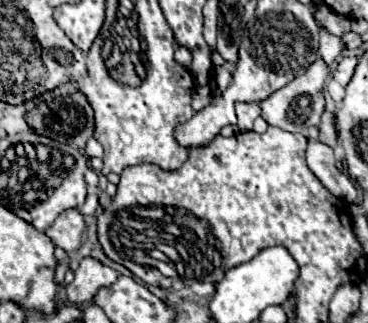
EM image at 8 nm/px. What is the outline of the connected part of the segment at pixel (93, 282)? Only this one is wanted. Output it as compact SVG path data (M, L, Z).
M87 257L77 267L73 283L67 285L67 299L71 305L81 307L97 295L97 289L113 285L113 281L117 281L117 277L119 275L115 269L105 267L99 261Z

